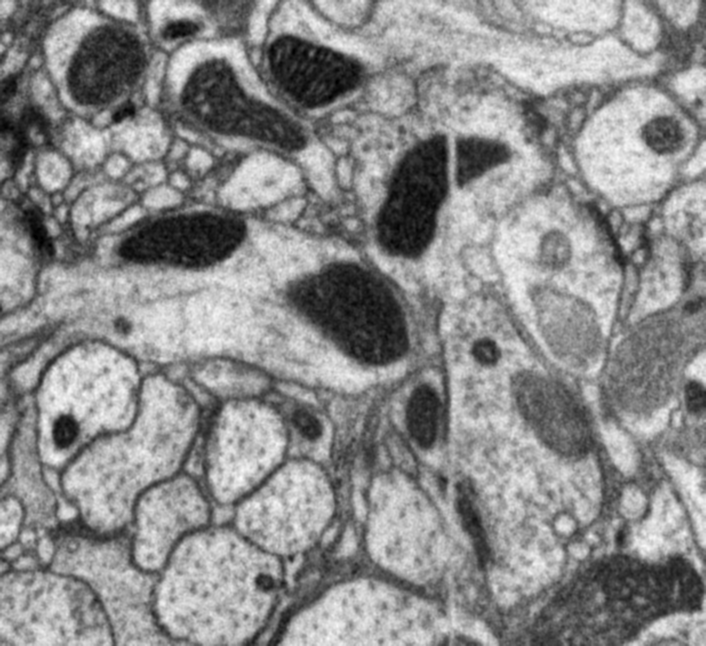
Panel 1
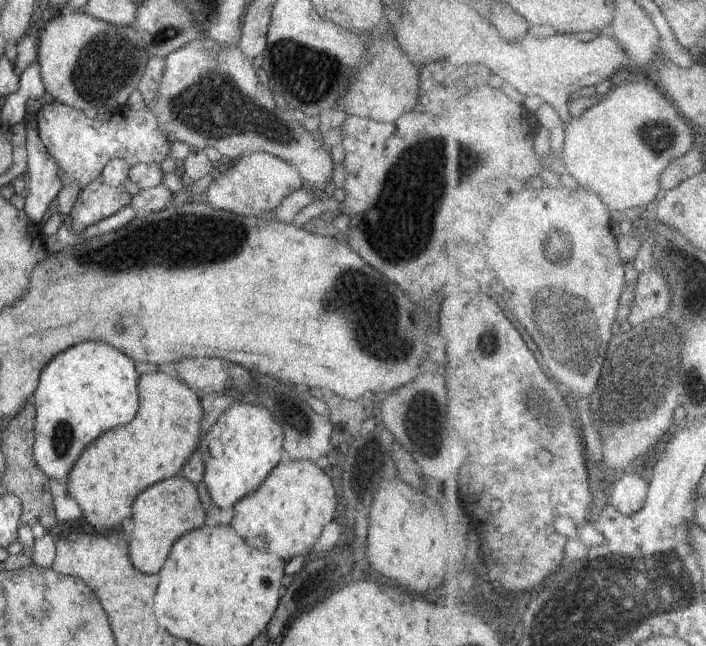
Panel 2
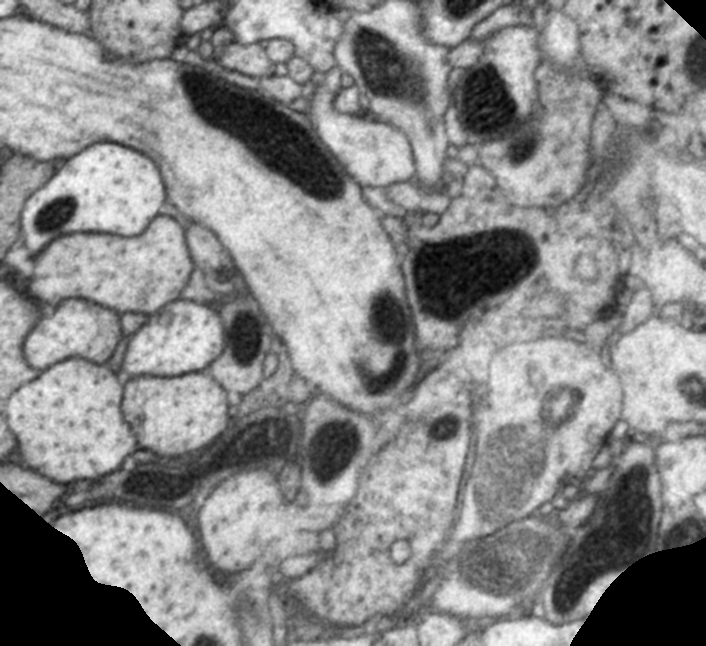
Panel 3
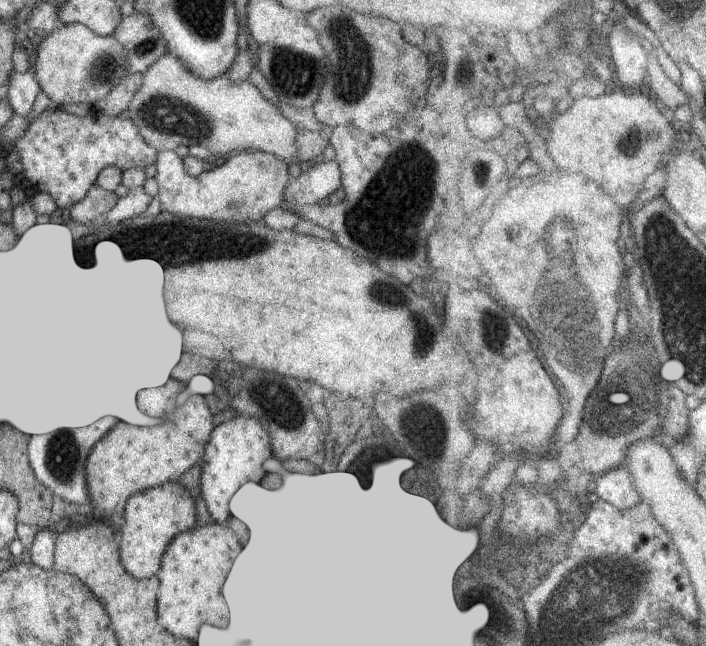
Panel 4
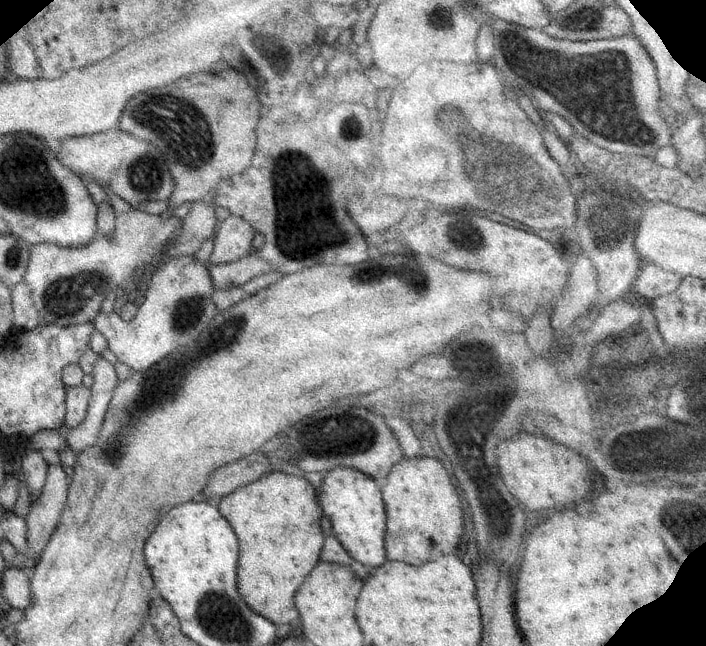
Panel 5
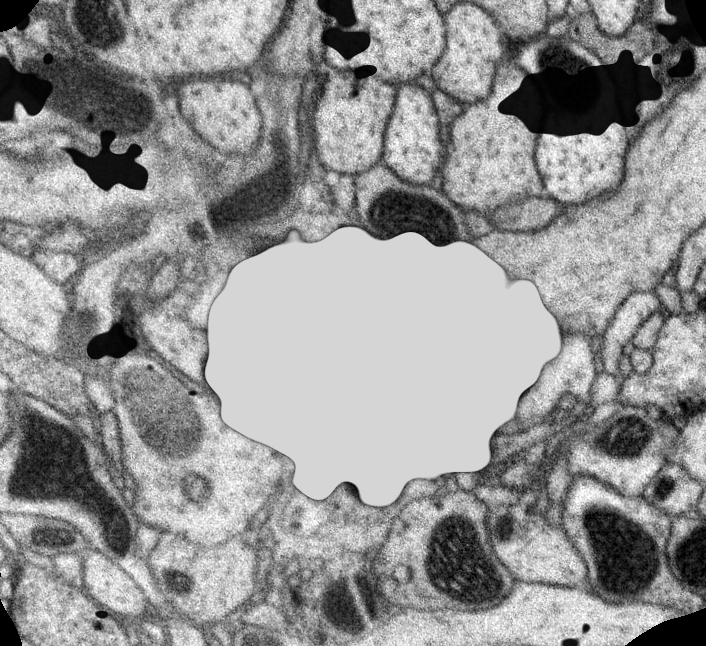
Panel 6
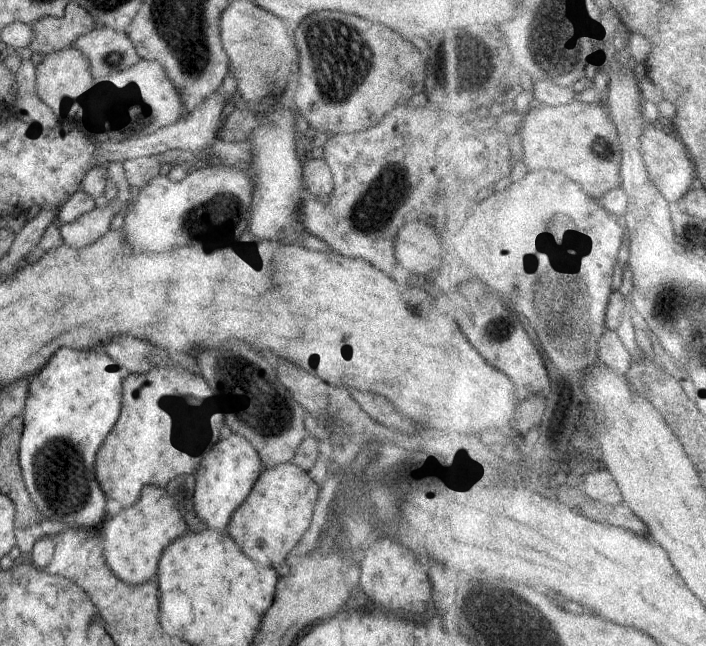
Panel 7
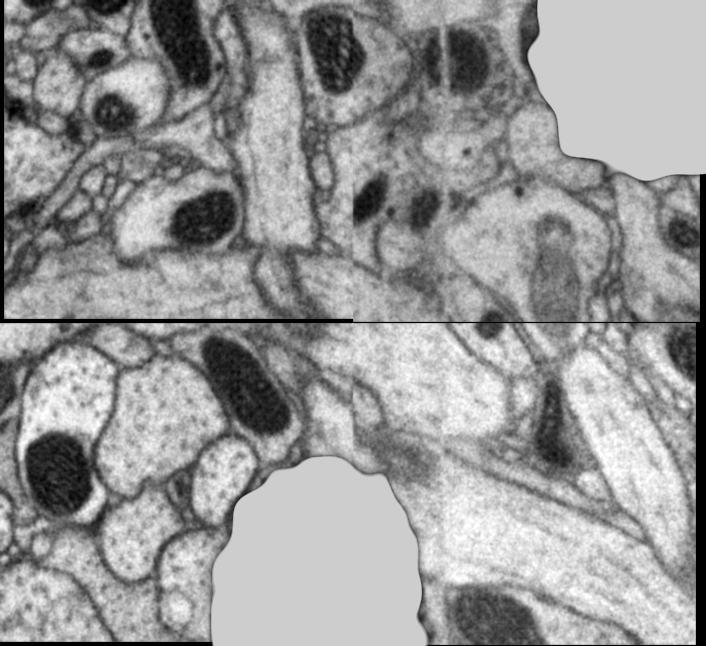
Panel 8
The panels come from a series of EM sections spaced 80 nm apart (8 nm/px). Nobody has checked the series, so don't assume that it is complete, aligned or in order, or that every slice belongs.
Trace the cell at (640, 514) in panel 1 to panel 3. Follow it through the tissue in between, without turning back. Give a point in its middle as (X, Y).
(437, 633)

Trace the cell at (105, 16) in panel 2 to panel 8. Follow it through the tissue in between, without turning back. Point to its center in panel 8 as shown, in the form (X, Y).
(43, 33)

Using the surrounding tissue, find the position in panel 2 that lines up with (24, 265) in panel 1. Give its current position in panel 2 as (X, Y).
(24, 265)

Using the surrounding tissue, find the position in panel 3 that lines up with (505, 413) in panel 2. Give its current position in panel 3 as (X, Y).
(402, 493)

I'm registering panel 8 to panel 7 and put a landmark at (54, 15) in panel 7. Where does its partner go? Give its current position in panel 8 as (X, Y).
(57, 11)

